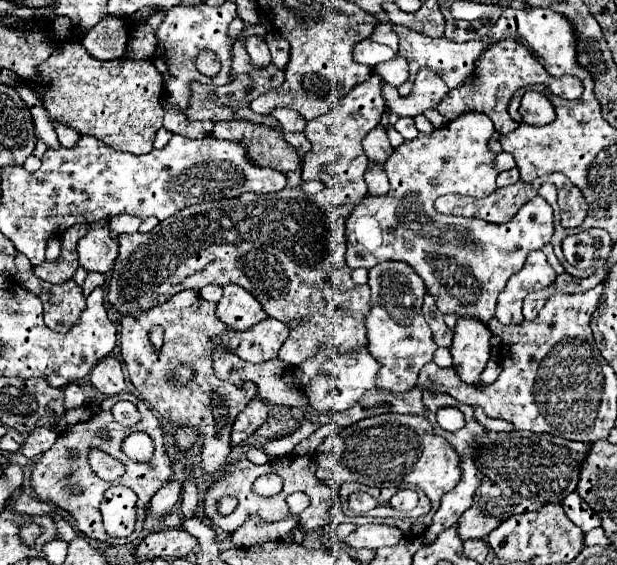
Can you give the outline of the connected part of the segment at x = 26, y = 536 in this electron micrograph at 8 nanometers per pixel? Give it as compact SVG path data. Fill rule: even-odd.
M25 524L25 526L21 528L21 532L19 532L19 536L23 538L23 544L27 544L27 546L31 546L39 534L41 534L41 530L39 530L39 526L35 526L35 524Z

